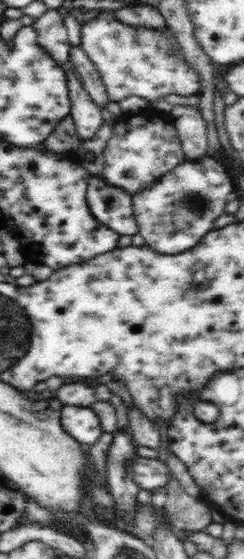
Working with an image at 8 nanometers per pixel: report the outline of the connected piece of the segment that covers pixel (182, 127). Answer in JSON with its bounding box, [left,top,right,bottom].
[168,105,210,160]

